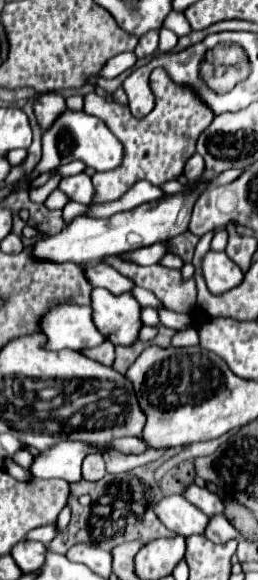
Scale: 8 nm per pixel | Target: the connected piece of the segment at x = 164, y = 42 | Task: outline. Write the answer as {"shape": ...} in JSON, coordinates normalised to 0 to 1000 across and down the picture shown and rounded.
{"shape":[[[624,50],[616,53],[624,60],[616,60],[616,88],[624,91],[647,91],[647,88],[663,88],[678,78],[686,78],[686,60],[678,57],[663,57],[663,53],[647,53],[647,50]]]}

